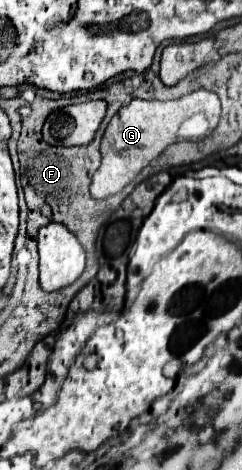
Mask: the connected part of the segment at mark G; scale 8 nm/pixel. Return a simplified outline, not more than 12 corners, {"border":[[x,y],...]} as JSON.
{"border":[[208,90],[178,100],[132,100],[108,124],[90,194],[104,200],[176,142],[204,112]]}

